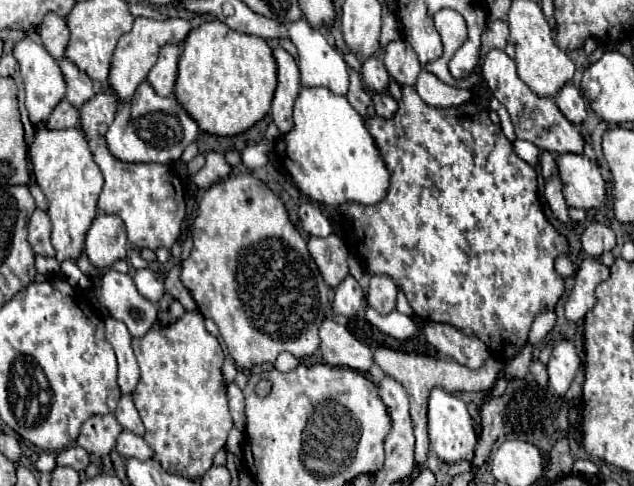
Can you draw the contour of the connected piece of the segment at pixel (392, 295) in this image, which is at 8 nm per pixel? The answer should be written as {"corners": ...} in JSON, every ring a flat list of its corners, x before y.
{"corners":[[371,276,367,302,379,314,389,314,397,306,397,286,389,276]]}

